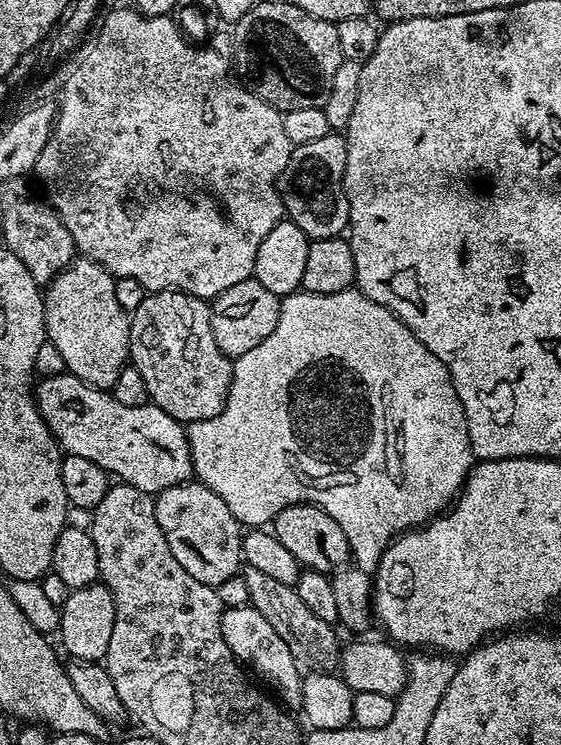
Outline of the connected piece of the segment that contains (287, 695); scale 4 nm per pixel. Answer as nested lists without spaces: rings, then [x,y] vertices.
[[[248,604],[237,608],[225,608],[222,614],[222,638],[226,638],[226,646],[230,646],[230,650],[236,655],[241,665],[248,670],[253,668],[265,680],[263,683],[285,705],[299,705],[301,665],[296,663],[294,654],[290,654],[290,646],[286,646],[286,642],[282,642],[281,636],[275,632],[274,626],[270,626],[270,622],[266,622],[266,618],[262,618],[262,614],[258,614],[256,608]]]

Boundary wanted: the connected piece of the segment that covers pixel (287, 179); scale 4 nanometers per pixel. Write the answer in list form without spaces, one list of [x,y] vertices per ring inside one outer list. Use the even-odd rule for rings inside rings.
[[[340,134],[295,145],[284,175],[280,177],[280,200],[287,219],[293,220],[309,241],[334,238],[347,229],[348,199],[344,193],[347,145],[347,139]]]

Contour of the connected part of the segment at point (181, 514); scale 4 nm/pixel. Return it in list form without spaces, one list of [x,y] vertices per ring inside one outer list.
[[[189,482],[162,490],[155,501],[158,526],[162,526],[162,534],[166,534],[170,554],[178,558],[178,566],[182,566],[190,578],[215,586],[241,571],[242,526],[214,490],[199,482]]]

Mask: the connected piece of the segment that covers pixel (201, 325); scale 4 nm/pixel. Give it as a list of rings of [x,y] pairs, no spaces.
[[[175,290],[148,292],[141,305],[130,316],[132,325],[128,355],[131,367],[136,368],[138,374],[142,374],[149,401],[166,410],[170,418],[185,426],[217,416],[226,406],[226,398],[230,394],[233,361],[226,354],[222,354],[222,350],[218,350],[218,342],[214,342],[214,330],[210,326],[211,317],[209,301]]]

